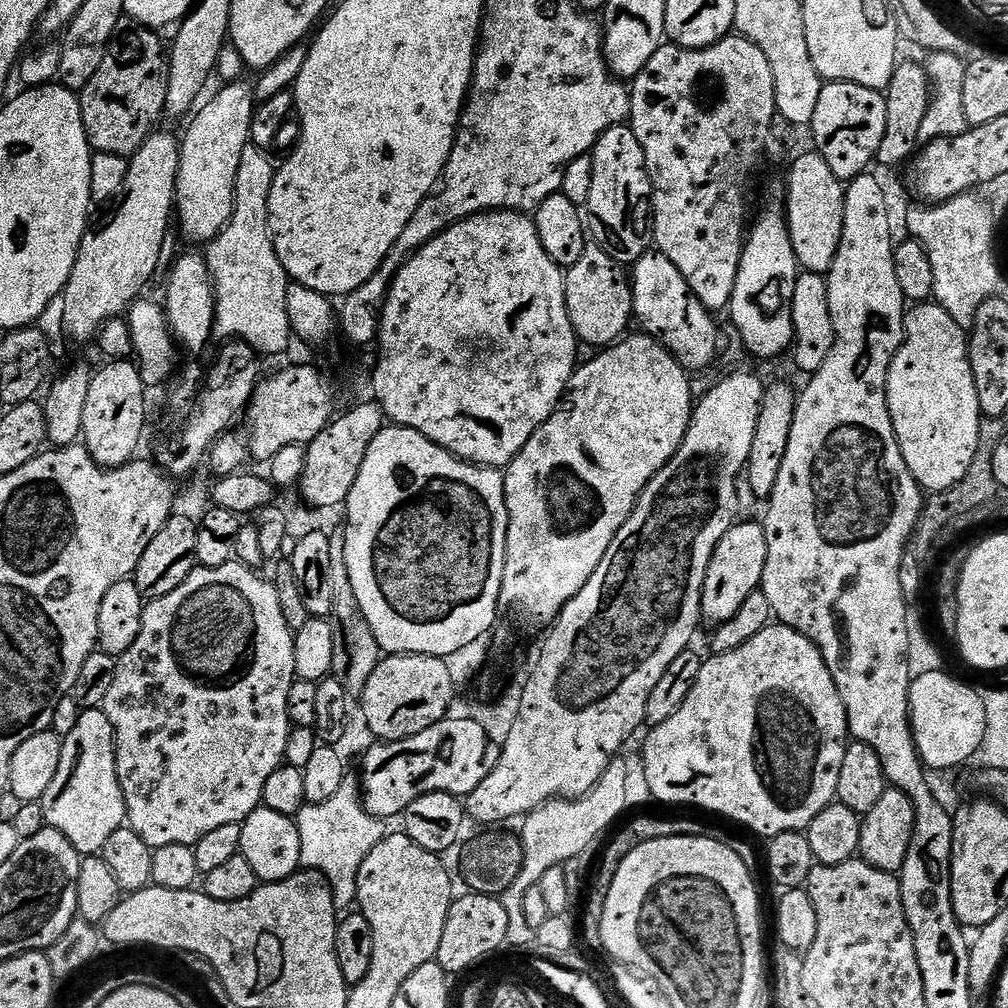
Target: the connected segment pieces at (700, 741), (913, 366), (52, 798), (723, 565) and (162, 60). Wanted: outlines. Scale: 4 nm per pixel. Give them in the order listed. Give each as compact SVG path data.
M773 622L762 630L762 634L754 634L754 638L746 642L746 646L730 650L730 654L712 654L709 657L709 660L707 657L701 663L698 678L686 702L678 706L678 714L673 714L671 718L666 718L666 722L651 729L644 740L644 780L648 783L653 798L664 804L693 804L696 808L705 808L708 811L705 813L715 814L733 825L745 824L749 833L757 832L763 838L771 838L783 832L804 832L810 822L814 822L814 818L818 818L818 814L822 814L822 810L826 810L826 806L836 800L838 773L842 770L842 758L846 758L850 743L846 706L842 706L838 686L834 686L834 678L830 678L830 670L822 658L820 648L798 630Z
M917 303L907 309L904 341L888 371L888 409L902 458L906 458L906 466L916 483L932 494L944 492L962 482L966 470L970 470L970 462L974 462L974 450L978 450L982 417L968 357L968 338L966 329L958 326L958 322L954 322L940 304Z
M99 707L85 708L74 730L62 740L58 774L42 801L45 825L58 830L81 857L103 853L114 830L125 827L124 795L116 769L116 735Z
M737 522L724 535L722 542L714 550L710 558L710 566L706 570L706 578L702 586L702 602L700 614L709 625L715 626L734 618L742 602L750 598L760 588L762 574L766 570L766 534L763 523L743 524Z
M148 26L136 27L140 28L121 31L113 39L102 58L102 66L83 85L84 119L93 145L101 152L135 152L157 131L156 123L166 116L169 49L160 41L156 33L159 31Z

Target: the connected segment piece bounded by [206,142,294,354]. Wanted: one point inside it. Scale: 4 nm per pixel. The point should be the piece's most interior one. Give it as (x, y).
(251, 284)

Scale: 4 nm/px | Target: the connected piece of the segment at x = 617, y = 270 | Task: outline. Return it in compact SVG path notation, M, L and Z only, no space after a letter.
M589 243L582 258L578 258L578 262L567 269L564 289L577 341L584 343L585 340L586 343L593 344L593 349L603 350L615 344L629 331L628 323L631 325L634 320L629 273L614 258L610 258L610 254L606 254L606 250L599 244Z

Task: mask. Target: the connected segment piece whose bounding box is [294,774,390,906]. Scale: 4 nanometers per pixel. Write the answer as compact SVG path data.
M346 774L342 778L342 786L338 786L327 802L305 803L303 810L296 813L294 819L301 839L301 865L323 876L337 906L355 905L358 870L362 870L366 854L370 854L370 850L374 850L374 846L378 846L378 842L382 842L390 832L385 821L371 816L364 809L359 775Z

